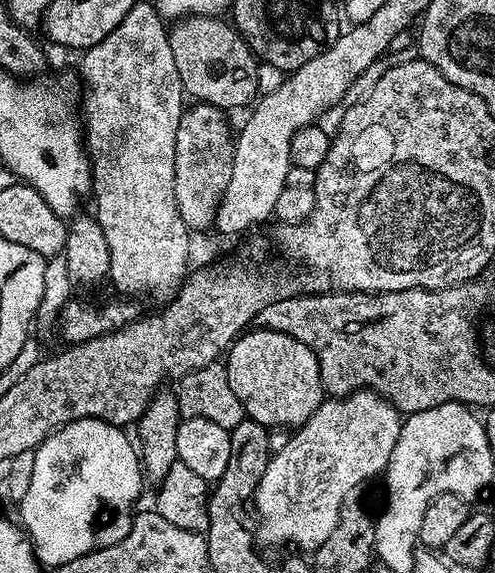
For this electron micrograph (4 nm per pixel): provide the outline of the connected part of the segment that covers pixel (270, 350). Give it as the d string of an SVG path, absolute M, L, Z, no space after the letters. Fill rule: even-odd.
M252 328L231 344L225 364L229 387L241 399L244 414L259 425L304 425L325 400L317 355L305 343L293 339L293 335Z

